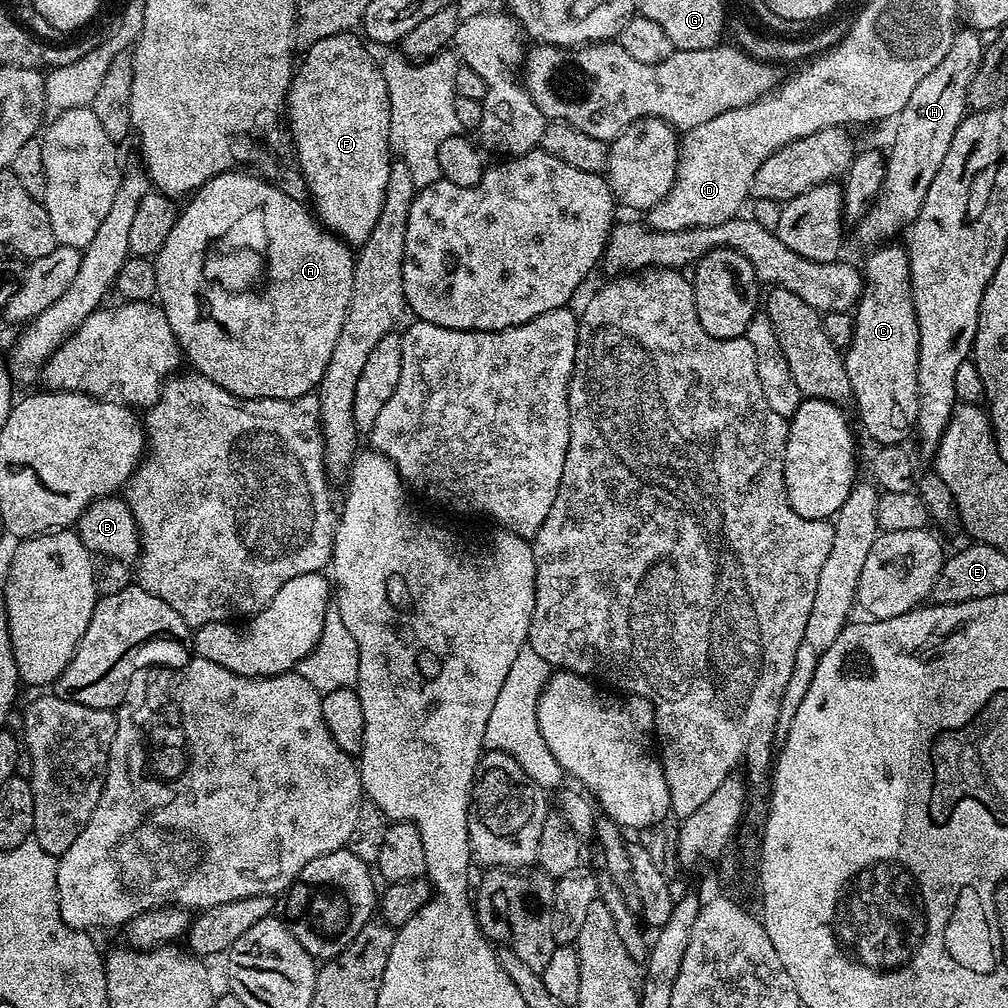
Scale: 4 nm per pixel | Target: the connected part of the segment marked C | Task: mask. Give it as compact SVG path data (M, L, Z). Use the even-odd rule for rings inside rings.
M880 246L875 249L876 252L868 260L868 265L863 265L862 275L866 281L866 291L860 298L859 304L854 309L855 332L853 334L852 343L846 348L844 356L844 365L848 371L850 378L850 386L852 387L852 400L856 408L860 411L860 420L864 423L864 428L868 431L867 439L876 441L879 445L903 445L907 436L913 435L916 419L918 418L918 410L920 403L918 402L918 356L920 354L920 326L916 317L916 306L912 302L912 274L908 265L908 254L903 247L901 248L884 248L888 246Z

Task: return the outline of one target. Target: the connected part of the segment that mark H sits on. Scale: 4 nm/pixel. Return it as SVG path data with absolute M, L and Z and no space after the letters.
M960 30L953 35L946 58L942 58L942 62L938 62L938 66L934 66L934 70L930 70L930 74L926 74L918 86L914 86L906 106L898 113L892 156L890 152L884 170L884 186L876 193L876 199L867 213L855 225L856 236L864 244L876 246L887 241L884 240L887 236L896 236L903 228L905 231L922 210L926 190L930 190L930 182L934 182L934 174L938 174L942 158L946 158L946 150L950 150L950 142L966 115L968 84L972 80L972 73L980 67L981 33L967 31Z

